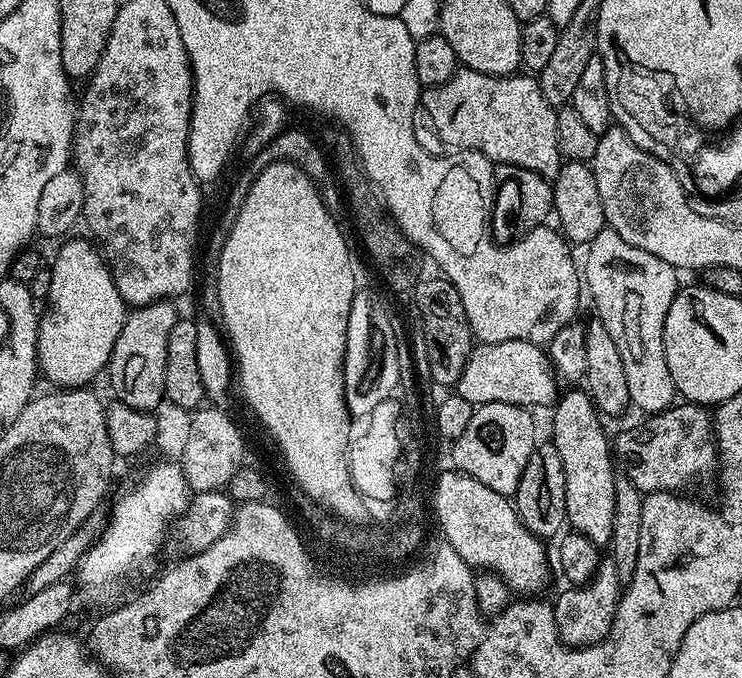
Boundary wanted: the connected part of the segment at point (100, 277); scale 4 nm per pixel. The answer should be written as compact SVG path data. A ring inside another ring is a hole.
M68 238L63 241L64 244L56 252L56 257L53 258L52 264L50 263L50 282L48 283L48 299L46 301L46 307L43 309L42 315L40 316L40 329L38 330L38 336L36 338L36 362L39 371L48 380L53 380L53 385L59 386L60 388L75 388L77 386L87 385L88 380L92 380L96 375L105 371L110 354L114 350L114 342L118 342L118 334L122 334L122 326L124 325L124 317L126 315L126 305L123 298L118 294L116 289L116 283L112 281L112 274L109 265L102 259L101 253L97 251L91 243L87 244L84 240L72 240Z

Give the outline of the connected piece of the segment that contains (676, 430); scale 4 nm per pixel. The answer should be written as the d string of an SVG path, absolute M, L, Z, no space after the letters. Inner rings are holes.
M676 402L664 412L647 417L641 432L614 436L614 456L623 475L641 490L679 493L699 472L717 467L718 449L714 420L703 404Z

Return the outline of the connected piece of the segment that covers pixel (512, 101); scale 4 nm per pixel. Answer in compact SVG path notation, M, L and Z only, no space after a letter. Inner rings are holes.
M460 66L445 84L424 88L420 104L423 111L424 108L428 111L437 138L449 144L452 147L449 149L485 156L496 164L522 166L551 182L556 179L562 163L556 129L557 109L546 102L535 75L520 75L491 76Z

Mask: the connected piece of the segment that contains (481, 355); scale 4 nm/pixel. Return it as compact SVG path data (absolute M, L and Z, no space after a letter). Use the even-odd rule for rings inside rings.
M507 340L493 344L477 343L466 362L466 370L462 370L454 386L454 392L473 406L502 402L532 410L535 404L551 405L558 396L556 387L558 381L552 371L552 361L541 345L531 344L528 340Z

